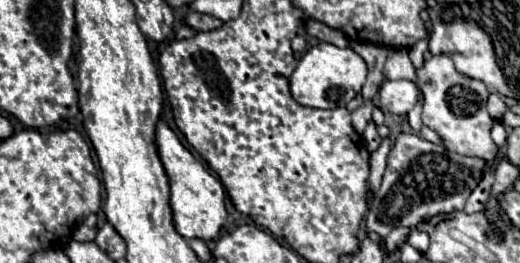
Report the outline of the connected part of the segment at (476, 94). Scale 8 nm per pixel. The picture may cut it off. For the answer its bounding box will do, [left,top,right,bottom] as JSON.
[416,55,498,163]

